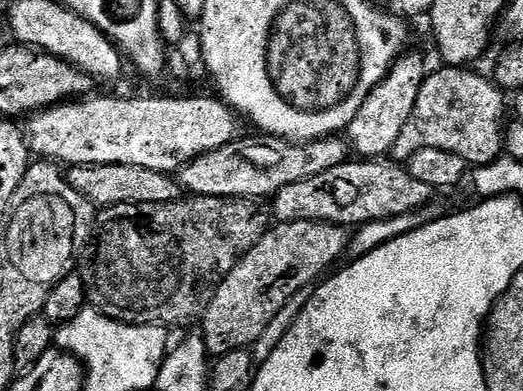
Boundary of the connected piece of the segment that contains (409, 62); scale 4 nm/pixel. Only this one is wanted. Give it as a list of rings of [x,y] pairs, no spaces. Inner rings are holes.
[[[409,53],[400,56],[388,70],[387,76],[376,85],[373,92],[367,97],[361,111],[354,117],[348,126],[348,134],[352,148],[365,159],[377,159],[386,156],[395,145],[401,128],[412,114],[420,94],[420,87],[426,81],[427,67],[417,55]]]

